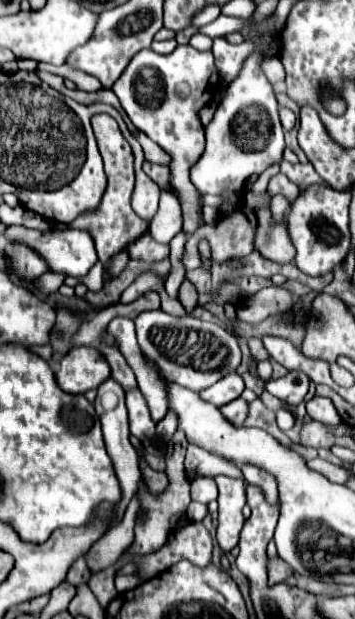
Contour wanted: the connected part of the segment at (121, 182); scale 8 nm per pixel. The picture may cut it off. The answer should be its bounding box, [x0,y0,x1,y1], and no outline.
[69,114,145,284]

